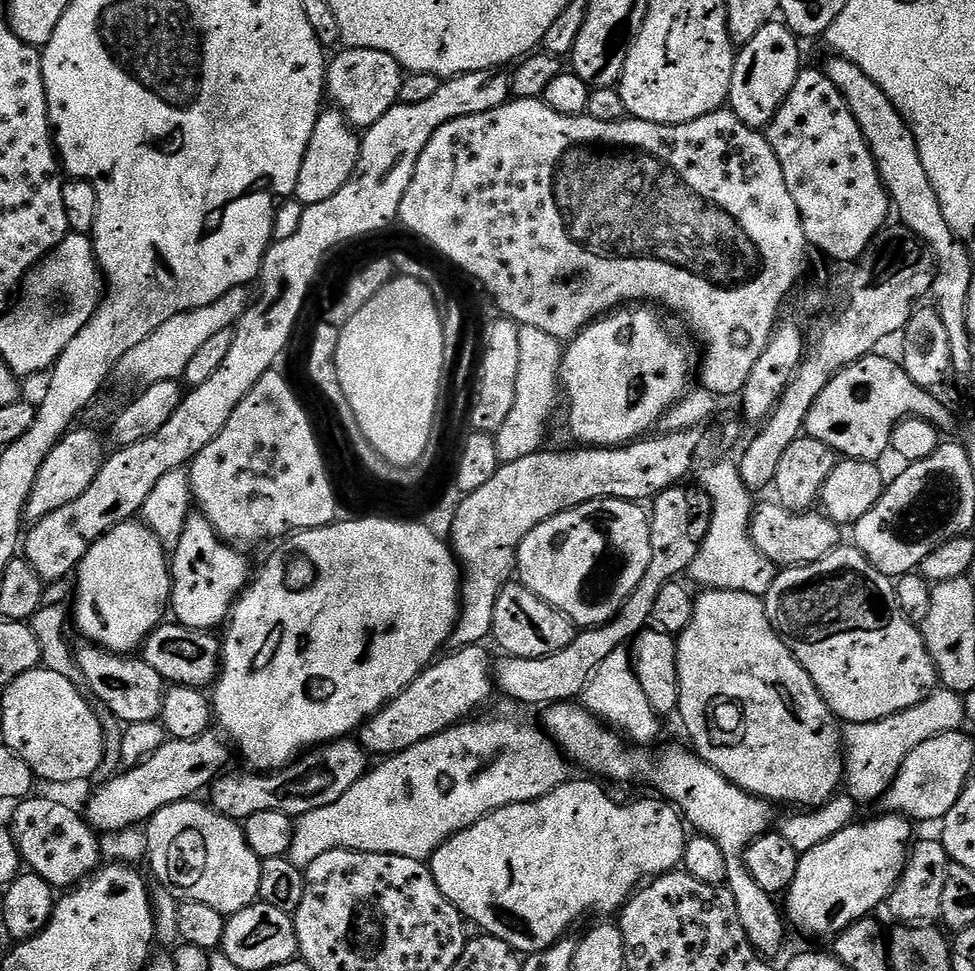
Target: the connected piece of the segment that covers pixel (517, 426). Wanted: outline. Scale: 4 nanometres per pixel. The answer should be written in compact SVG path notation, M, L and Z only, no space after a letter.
M520 325L518 334L518 378L514 388L514 407L506 422L494 434L498 458L501 464L518 462L518 458L526 458L526 454L541 451L544 439L548 436L548 423L556 412L556 403L562 400L560 382L560 363L564 360L564 348L561 341L556 340L543 330L534 326Z

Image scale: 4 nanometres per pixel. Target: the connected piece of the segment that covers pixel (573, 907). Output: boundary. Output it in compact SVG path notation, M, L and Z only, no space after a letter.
M570 778L562 786L558 786L553 792L542 797L541 800L532 800L528 804L511 804L502 810L492 812L489 816L483 816L481 820L478 821L474 826L470 826L466 830L462 830L458 834L451 836L451 838L446 841L439 848L439 850L435 852L435 854L432 855L430 861L432 877L438 882L438 890L442 890L444 897L459 910L460 915L464 917L465 921L472 923L473 920L473 922L476 923L478 927L480 927L477 929L479 929L481 933L490 936L496 936L502 942L506 942L509 946L516 949L517 953L531 954L533 952L541 952L542 950L549 948L552 944L558 943L559 940L565 939L565 937L571 933L568 931L571 930L572 924L578 923L579 920L587 914L587 912L612 912L612 914L619 913L620 909L628 903L628 897L641 887L642 882L647 881L649 878L662 876L665 872L670 872L681 867L682 861L684 859L684 845L686 843L686 835L684 836L684 828L686 829L686 824L680 813L677 812L667 800L663 798L655 798L656 800L640 800L637 802L637 804L619 804L618 801L611 800L611 798L608 797L606 793L604 793L605 785L603 783L597 782L592 778L584 779L588 780L576 780L576 778Z

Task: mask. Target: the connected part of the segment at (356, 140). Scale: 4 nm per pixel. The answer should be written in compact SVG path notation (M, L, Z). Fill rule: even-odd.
M338 110L331 111L321 111L314 126L314 134L310 134L310 146L298 174L295 199L305 206L326 202L326 198L334 198L334 194L338 194L338 190L342 190L342 186L346 186L346 182L356 172L361 137L342 113Z

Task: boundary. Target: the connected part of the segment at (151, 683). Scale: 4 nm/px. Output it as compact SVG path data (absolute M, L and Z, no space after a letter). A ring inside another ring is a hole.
M95 646L83 647L75 649L76 664L82 670L87 691L92 691L104 703L103 707L107 711L114 713L116 719L125 725L130 725L134 722L150 722L159 717L166 691L166 681L158 674L158 670L154 670L142 658L129 658L124 654L105 652Z

